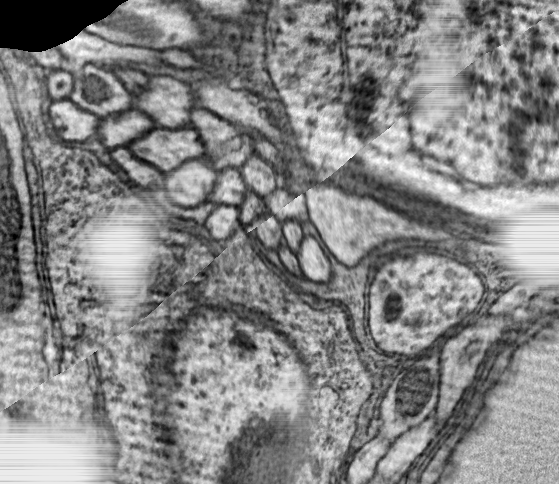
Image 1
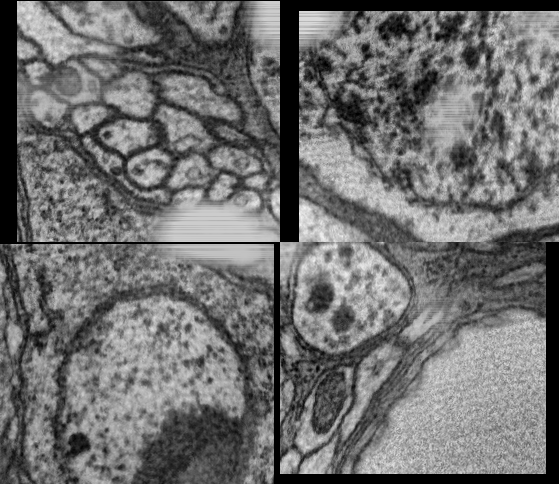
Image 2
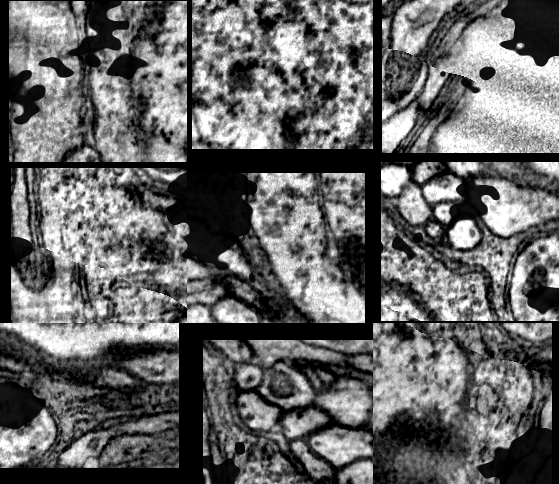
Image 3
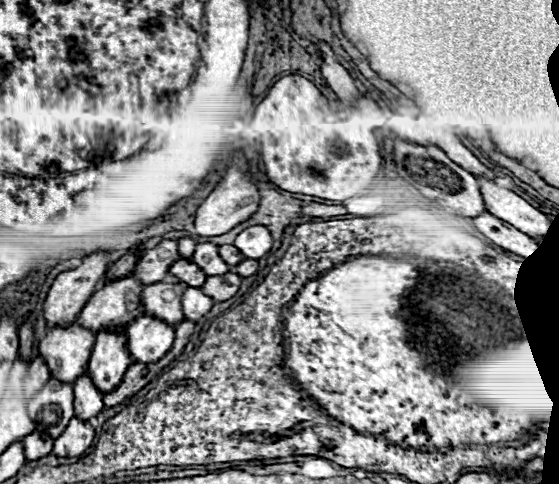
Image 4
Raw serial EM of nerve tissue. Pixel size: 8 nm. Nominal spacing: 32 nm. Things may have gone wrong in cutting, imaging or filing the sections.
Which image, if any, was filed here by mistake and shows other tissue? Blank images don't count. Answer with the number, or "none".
none

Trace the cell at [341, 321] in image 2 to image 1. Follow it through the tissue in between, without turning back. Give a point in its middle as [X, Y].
[415, 304]

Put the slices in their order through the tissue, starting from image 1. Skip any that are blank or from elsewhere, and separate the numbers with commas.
1, 3, 2, 4

